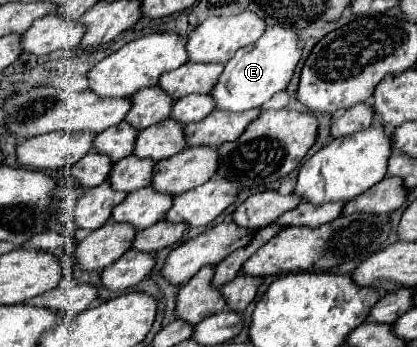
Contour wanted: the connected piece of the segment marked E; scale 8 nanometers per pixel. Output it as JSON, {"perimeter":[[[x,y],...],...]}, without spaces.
{"perimeter":[[[281,26],[267,28],[265,34],[251,46],[237,50],[237,54],[227,62],[217,88],[213,88],[213,98],[219,110],[229,112],[245,112],[251,108],[261,108],[273,94],[287,88],[291,82],[295,68],[303,56],[299,48],[299,36],[295,30],[287,30]]]}

